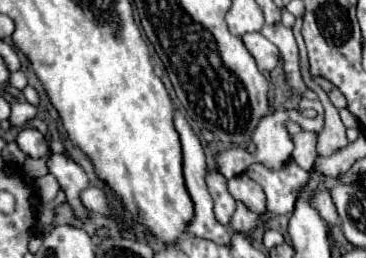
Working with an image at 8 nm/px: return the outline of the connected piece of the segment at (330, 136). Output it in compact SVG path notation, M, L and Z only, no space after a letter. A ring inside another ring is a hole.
M299 19L295 23L295 27L293 27L293 33L295 33L299 49L301 49L301 75L303 75L303 81L305 81L305 85L309 89L313 89L317 93L317 97L319 97L319 101L323 105L323 111L325 111L325 125L323 125L323 131L319 133L319 139L317 139L317 153L319 155L331 155L331 153L335 153L335 149L341 149L343 145L347 145L345 125L341 123L339 111L333 107L333 103L329 101L325 91L307 73L309 71L309 67L307 67L307 51L305 51L305 43L303 43L303 37L301 37L301 21Z

